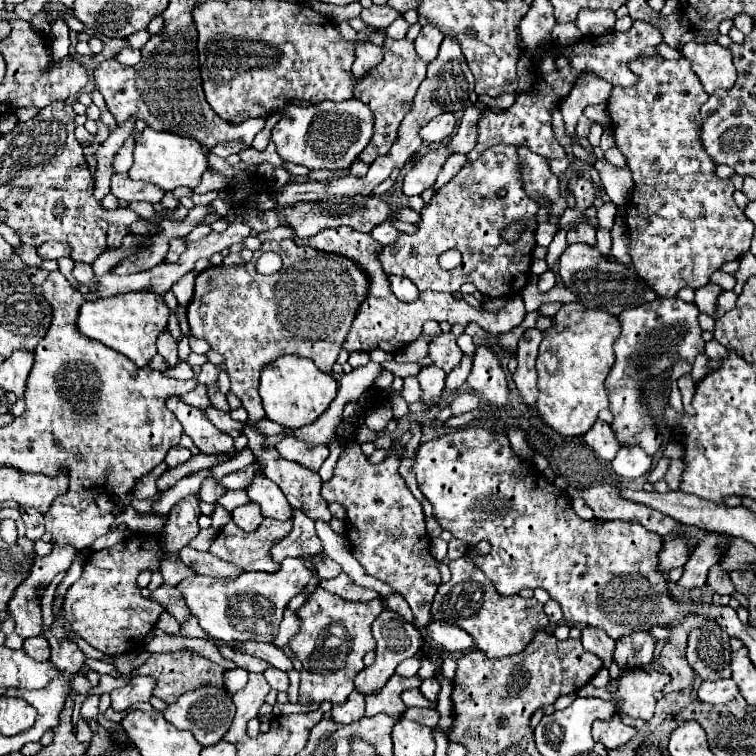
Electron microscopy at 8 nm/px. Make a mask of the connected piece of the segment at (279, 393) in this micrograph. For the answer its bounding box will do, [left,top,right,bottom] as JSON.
[260,355,338,429]

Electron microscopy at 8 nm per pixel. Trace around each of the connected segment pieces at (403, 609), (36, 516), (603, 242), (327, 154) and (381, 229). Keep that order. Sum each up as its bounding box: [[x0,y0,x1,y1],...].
[[385,594,414,624],[20,507,44,537],[596,227,612,259],[272,99,372,169],[372,221,398,245]]

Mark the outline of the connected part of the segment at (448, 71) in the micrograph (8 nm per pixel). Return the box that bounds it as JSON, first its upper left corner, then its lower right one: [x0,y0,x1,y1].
[276,35,474,205]

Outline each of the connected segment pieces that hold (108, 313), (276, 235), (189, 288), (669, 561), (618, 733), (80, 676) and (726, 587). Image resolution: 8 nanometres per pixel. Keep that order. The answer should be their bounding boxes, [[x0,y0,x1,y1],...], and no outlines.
[[78,291,170,367],[257,226,297,241],[171,271,196,305],[658,537,692,571],[592,713,636,749],[70,673,92,695],[708,565,734,595]]

